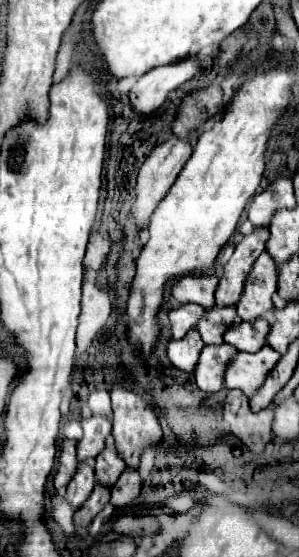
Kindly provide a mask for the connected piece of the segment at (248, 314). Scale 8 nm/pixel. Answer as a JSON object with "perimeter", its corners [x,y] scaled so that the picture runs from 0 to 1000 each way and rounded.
{"perimeter":[[[876,452],[856,467],[836,496],[823,499],[816,524],[789,546],[809,575],[856,575],[896,557],[916,557],[910,528],[923,524],[923,470]]]}

